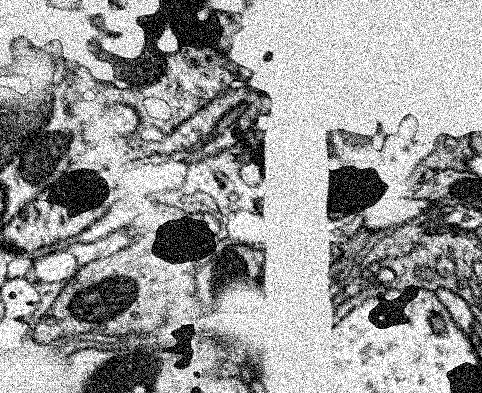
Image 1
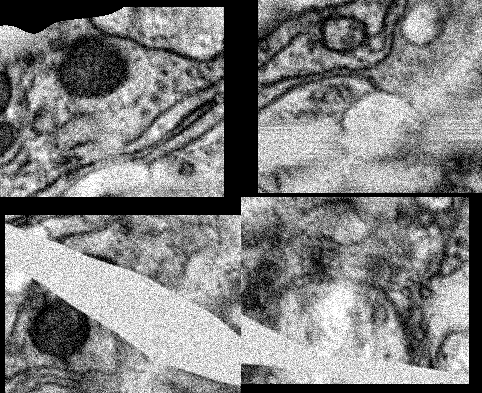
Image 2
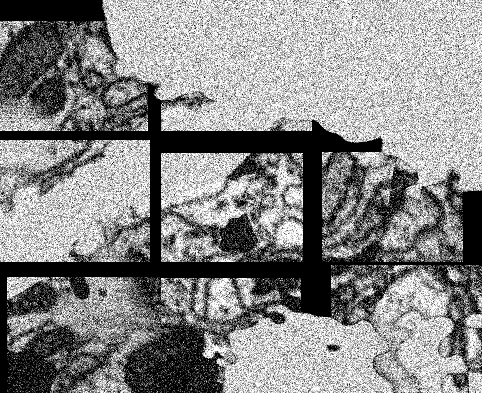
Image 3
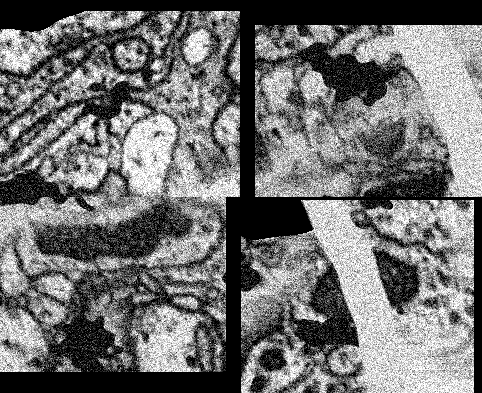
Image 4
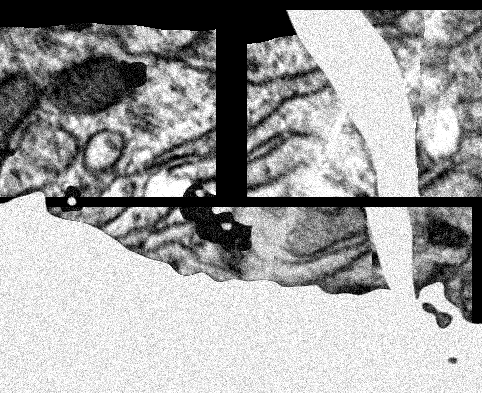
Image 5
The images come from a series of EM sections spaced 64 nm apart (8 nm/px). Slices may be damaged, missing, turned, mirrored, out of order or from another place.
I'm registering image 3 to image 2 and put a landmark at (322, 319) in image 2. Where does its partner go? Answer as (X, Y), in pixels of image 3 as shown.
(402, 296)

